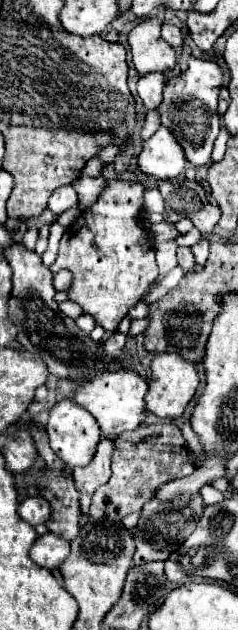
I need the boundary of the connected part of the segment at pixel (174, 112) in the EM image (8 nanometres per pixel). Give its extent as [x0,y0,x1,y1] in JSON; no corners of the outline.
[158,58,222,166]

